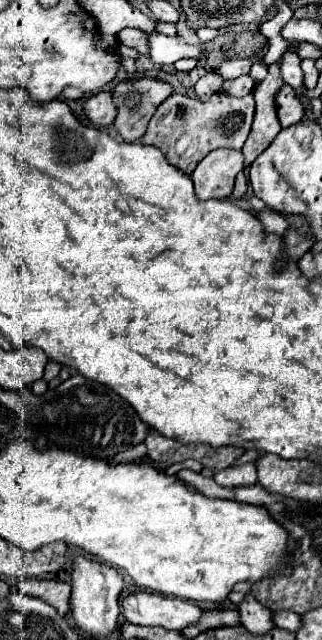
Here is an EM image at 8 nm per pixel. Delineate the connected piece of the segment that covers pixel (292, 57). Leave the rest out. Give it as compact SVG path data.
M288 51L284 57L282 57L282 79L284 83L288 83L294 91L302 91L304 89L304 73L300 69L300 57L292 51Z

